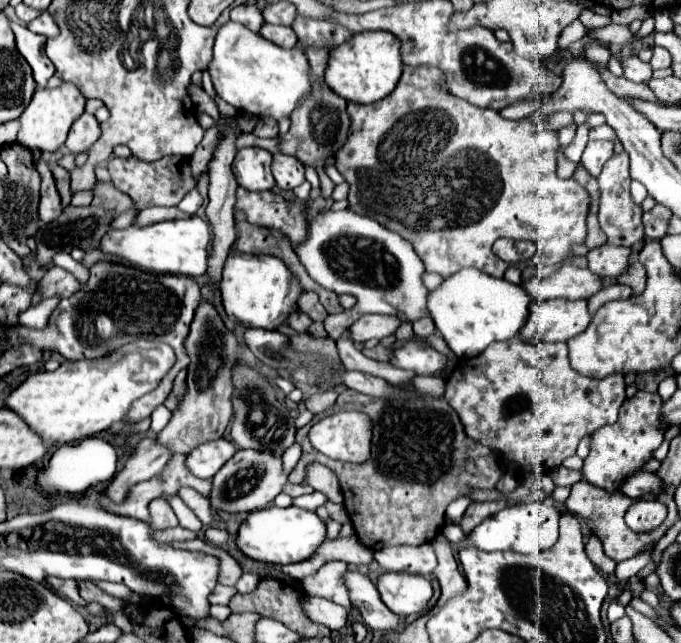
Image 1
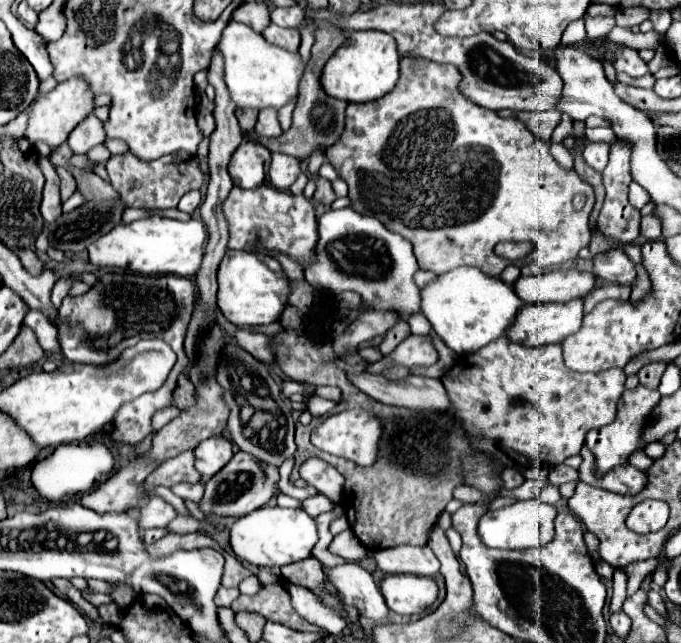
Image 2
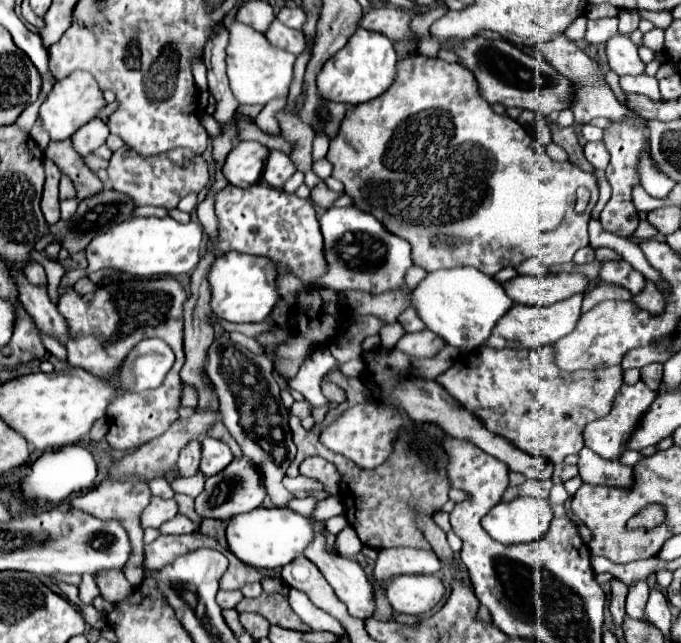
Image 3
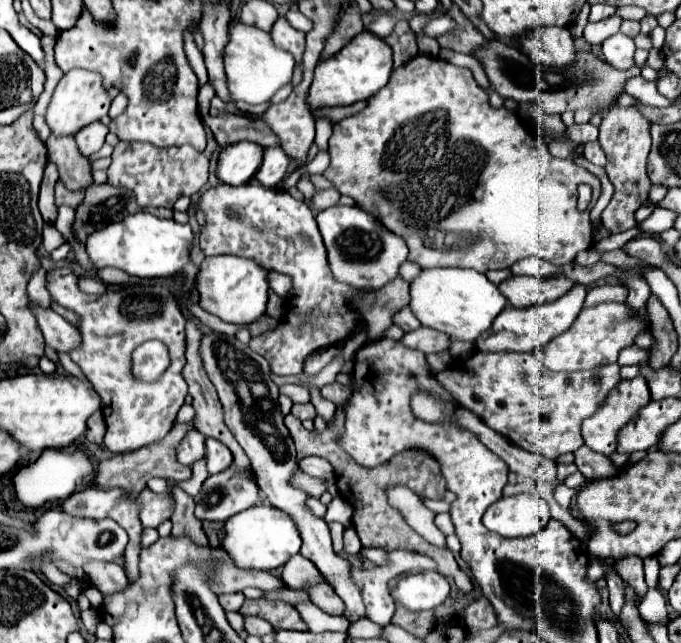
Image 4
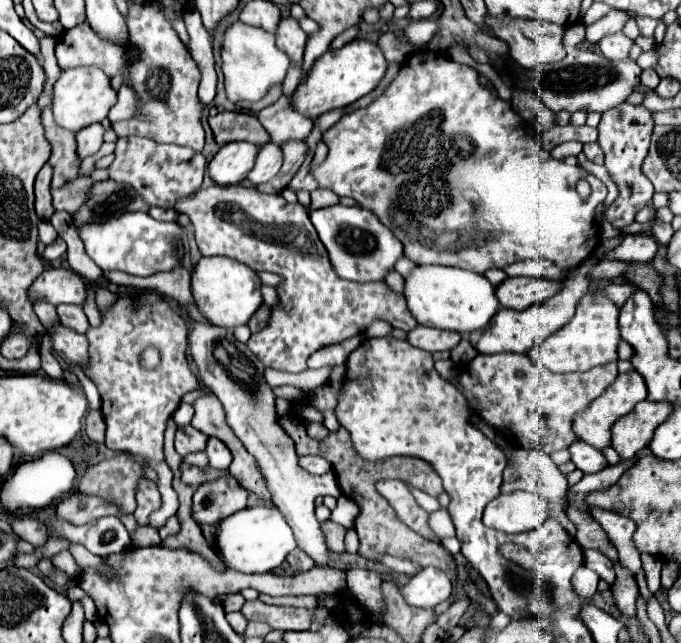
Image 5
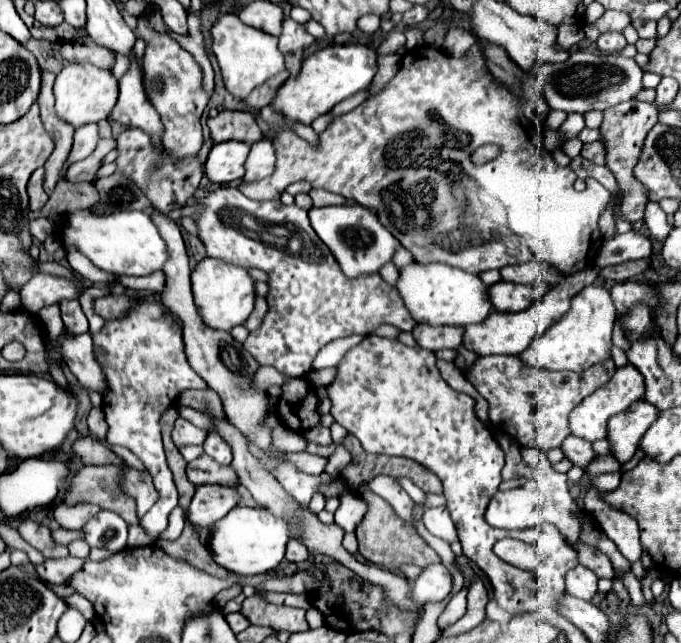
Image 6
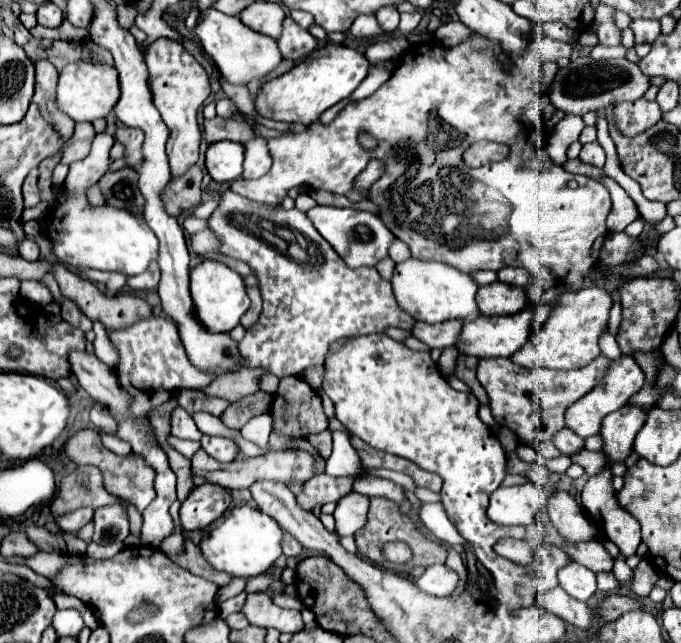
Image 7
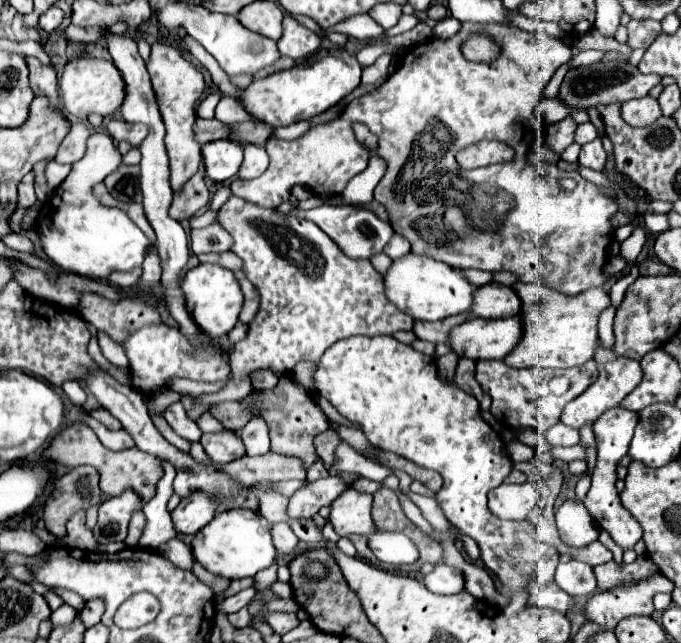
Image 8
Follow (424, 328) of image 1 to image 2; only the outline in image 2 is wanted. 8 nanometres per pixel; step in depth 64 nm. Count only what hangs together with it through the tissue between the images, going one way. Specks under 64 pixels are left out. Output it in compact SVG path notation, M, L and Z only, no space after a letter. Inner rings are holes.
M414 314L408 318L408 324L410 324L410 330L412 334L418 334L418 336L428 336L432 332L432 326L428 324L428 318L424 314Z

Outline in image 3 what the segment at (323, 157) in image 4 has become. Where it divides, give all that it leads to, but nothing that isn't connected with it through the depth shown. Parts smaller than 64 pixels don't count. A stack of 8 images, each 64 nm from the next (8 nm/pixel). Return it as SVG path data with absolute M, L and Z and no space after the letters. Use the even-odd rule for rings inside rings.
M322 158L322 160L318 160L318 162L314 162L312 164L312 168L314 168L314 172L318 174L318 178L322 178L322 180L326 180L326 178L330 178L332 174L332 164L326 160L326 158Z

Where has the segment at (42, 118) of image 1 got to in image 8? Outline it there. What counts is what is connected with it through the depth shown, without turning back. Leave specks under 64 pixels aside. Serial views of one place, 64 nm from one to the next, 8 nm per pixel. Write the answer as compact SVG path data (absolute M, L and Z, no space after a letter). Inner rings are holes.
M74 58L64 66L58 84L60 84L60 98L64 110L80 120L86 120L90 114L110 116L120 108L124 100L124 80L120 78L118 68L106 60Z

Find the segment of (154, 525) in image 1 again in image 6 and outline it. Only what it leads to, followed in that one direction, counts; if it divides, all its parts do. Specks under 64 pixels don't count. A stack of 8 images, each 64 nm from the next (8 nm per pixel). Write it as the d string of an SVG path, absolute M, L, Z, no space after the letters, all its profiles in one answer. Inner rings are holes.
M128 466L122 482L124 482L122 484L124 492L128 492L138 504L138 518L142 518L148 512L148 508L152 508L152 504L158 500L158 492L152 484L152 476L148 472L138 472Z

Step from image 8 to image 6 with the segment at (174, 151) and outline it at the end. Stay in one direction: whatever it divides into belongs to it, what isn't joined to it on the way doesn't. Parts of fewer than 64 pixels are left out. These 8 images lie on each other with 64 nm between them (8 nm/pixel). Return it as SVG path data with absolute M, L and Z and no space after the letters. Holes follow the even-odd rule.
M138 16L138 26L134 34L136 38L142 38L146 42L146 52L142 58L142 82L148 102L160 114L160 120L164 124L164 148L176 158L196 156L202 146L200 118L208 104L208 94L204 94L202 90L202 70L198 62L170 34L154 30L144 16Z

